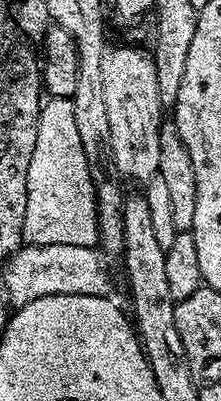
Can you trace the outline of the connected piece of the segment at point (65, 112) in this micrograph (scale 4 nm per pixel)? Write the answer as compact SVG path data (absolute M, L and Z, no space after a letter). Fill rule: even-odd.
M51 97L39 110L37 143L27 176L23 240L28 245L69 243L73 247L95 247L99 243L95 188L85 163L81 135L77 135L70 97Z

